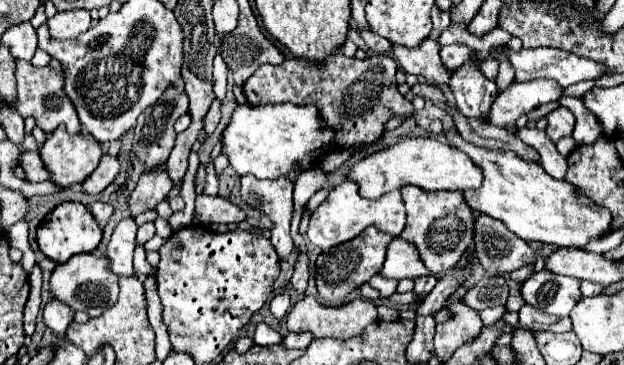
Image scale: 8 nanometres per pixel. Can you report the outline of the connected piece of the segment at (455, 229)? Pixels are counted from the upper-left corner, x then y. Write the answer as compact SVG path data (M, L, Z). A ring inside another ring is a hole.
M407 185L401 189L401 195L407 209L407 225L401 237L415 243L425 267L431 273L441 273L445 269L451 269L469 249L473 239L473 213L471 213L471 207L465 203L463 193L439 191L431 194L413 185ZM449 215L453 215L453 223L437 223L439 219Z

